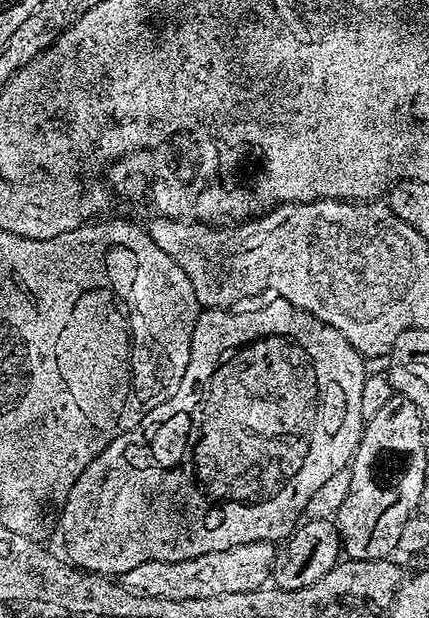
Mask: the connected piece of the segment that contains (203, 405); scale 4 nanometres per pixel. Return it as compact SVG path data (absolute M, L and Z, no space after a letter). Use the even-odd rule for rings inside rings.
M271 298L264 308L255 308L252 312L235 311L239 310L209 308L194 317L190 325L191 337L183 374L166 402L144 414L137 426L110 440L99 451L97 458L85 466L74 484L66 489L67 501L59 512L53 548L68 564L115 578L125 570L133 570L133 566L141 566L141 562L177 562L185 558L197 558L197 554L229 550L233 546L258 540L282 542L295 531L314 491L327 479L333 478L333 474L344 471L350 465L365 423L365 417L360 412L364 357L340 332L333 330L333 326L322 324L318 318L294 308L287 300Z

